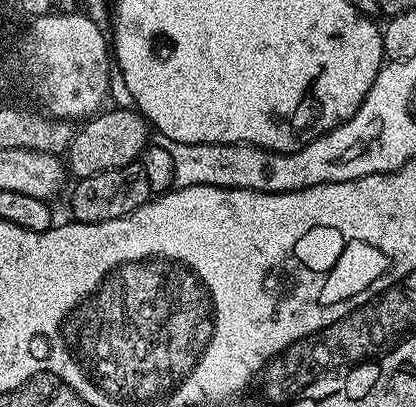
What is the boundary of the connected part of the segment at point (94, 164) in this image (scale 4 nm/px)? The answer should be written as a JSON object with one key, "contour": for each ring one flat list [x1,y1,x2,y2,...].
{"contour":[[136,108,109,109,88,118,80,130,74,132,67,150,67,169,74,178,99,175,99,171,111,171,115,167,132,165,140,158,146,145,150,144,151,126]]}

